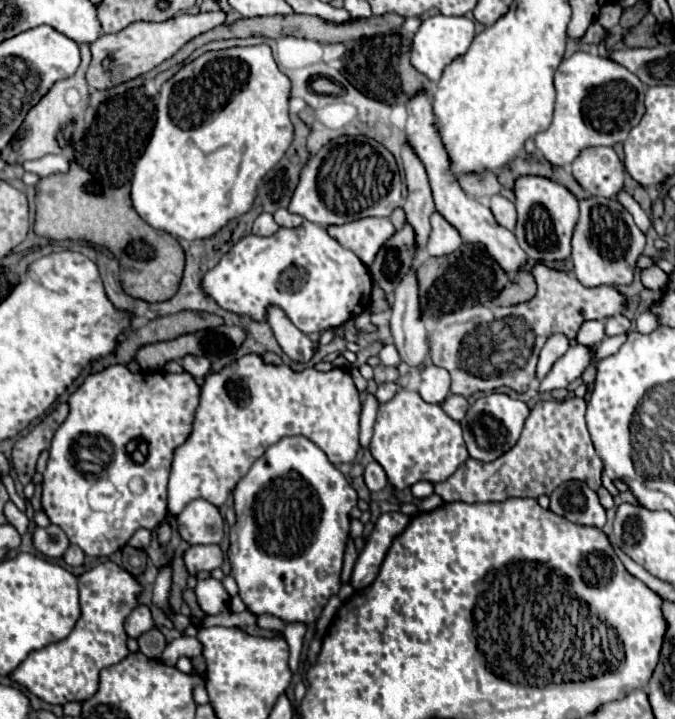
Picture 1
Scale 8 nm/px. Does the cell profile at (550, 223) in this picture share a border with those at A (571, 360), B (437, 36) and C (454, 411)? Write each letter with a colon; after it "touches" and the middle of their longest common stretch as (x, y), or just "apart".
A: apart
B: apart
C: apart

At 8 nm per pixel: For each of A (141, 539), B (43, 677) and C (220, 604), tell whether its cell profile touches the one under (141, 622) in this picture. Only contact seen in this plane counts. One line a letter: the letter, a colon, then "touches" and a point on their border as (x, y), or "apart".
A: apart
B: touches (129, 613)
C: apart

